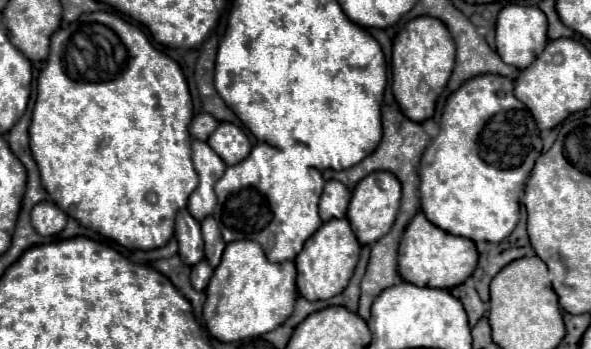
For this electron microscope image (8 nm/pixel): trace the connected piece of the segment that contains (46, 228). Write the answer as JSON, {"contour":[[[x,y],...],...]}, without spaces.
{"contour":[[[41,202],[31,212],[31,224],[41,236],[55,236],[67,224],[67,214],[53,202]]]}

